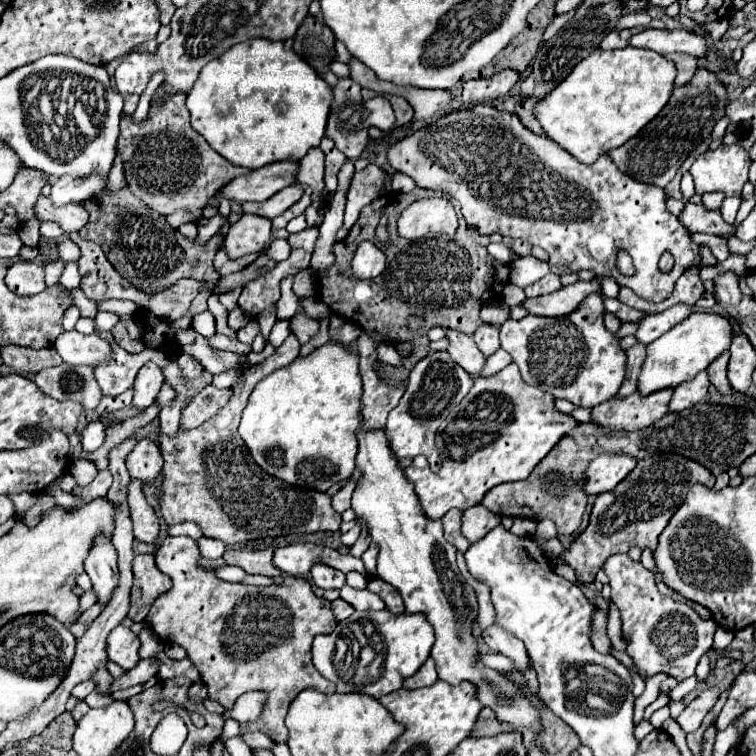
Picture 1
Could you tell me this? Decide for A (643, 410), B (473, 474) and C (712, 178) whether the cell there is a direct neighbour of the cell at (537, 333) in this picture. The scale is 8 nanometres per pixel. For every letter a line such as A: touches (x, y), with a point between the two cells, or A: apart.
A: touches (604, 401)
B: touches (530, 384)
C: apart

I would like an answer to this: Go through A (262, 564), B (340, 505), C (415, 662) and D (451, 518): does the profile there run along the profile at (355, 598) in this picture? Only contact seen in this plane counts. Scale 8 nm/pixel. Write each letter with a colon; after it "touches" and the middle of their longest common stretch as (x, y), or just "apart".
A: apart
B: apart
C: touches (371, 610)
D: apart

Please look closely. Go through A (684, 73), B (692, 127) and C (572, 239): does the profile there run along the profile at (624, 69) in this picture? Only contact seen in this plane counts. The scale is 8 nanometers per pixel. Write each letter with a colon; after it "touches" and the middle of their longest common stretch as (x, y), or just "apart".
A: touches (675, 68)
B: touches (646, 124)
C: touches (573, 155)

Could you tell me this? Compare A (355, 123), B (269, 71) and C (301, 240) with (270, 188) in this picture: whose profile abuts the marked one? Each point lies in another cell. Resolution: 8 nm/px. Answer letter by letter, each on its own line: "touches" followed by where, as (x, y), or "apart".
A: apart
B: touches (274, 162)
C: apart

